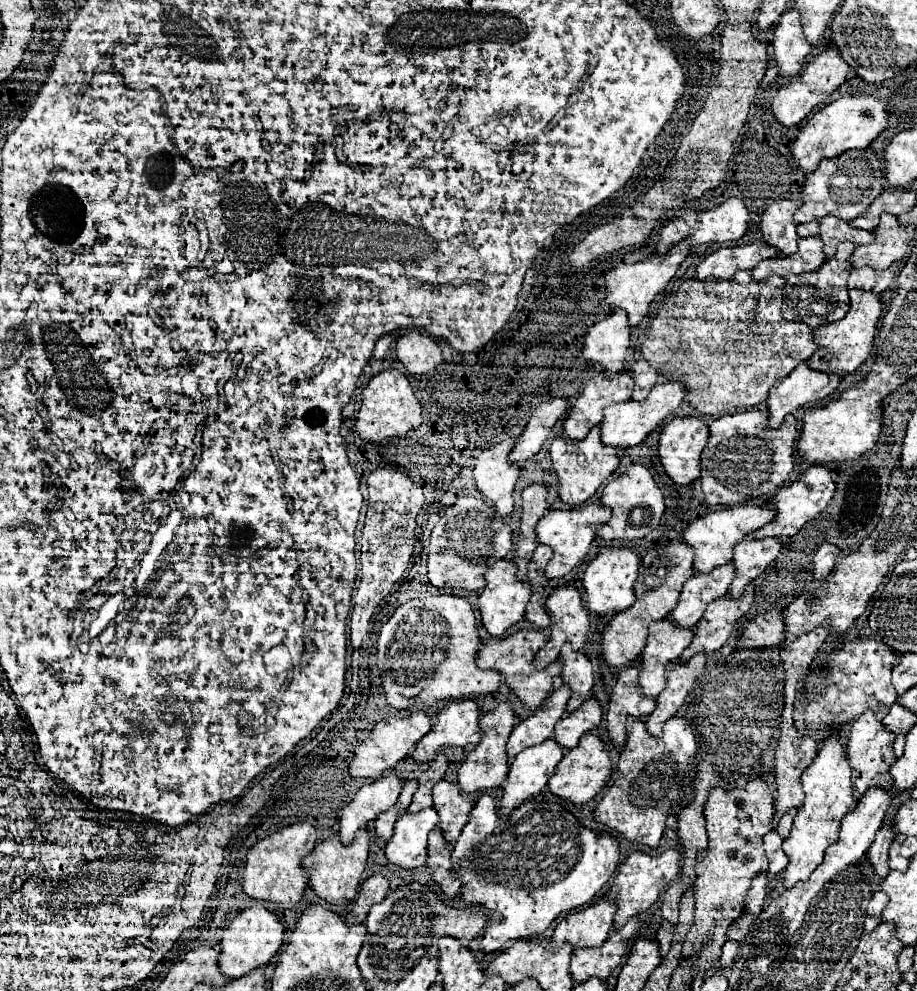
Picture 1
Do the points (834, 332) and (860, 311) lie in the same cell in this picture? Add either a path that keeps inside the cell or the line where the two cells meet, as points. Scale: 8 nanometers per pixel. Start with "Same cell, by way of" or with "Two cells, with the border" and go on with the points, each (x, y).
Same cell, by way of (848, 321)

